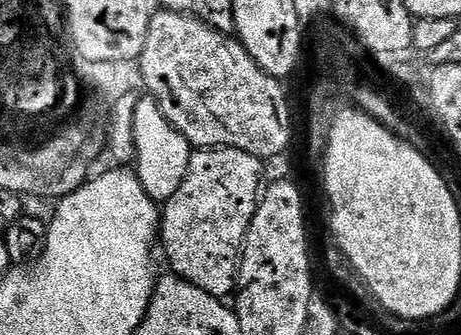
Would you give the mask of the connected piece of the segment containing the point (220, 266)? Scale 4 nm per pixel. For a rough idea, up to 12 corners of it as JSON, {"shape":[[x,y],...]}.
{"shape":[[198,149],[164,205],[170,271],[223,300],[262,159]]}

